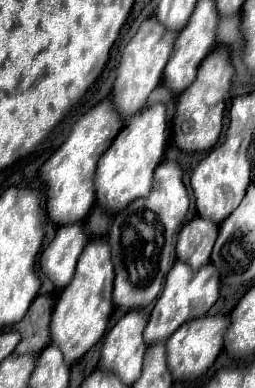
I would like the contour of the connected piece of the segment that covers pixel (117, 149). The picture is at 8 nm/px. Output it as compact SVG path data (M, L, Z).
M162 103L142 109L124 125L120 135L112 141L110 149L104 153L104 157L100 157L94 175L96 199L108 213L118 213L136 197L146 197L150 193L154 169L160 165L164 157L166 139L168 139L168 123L166 123L166 107Z

